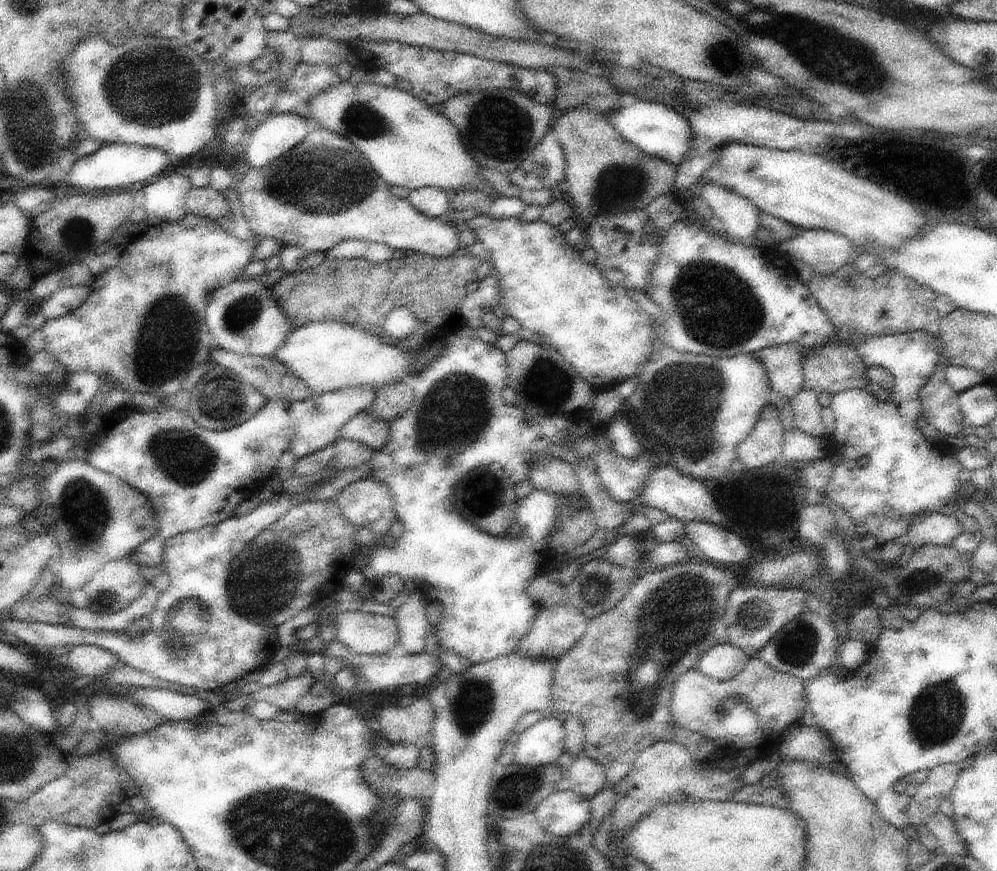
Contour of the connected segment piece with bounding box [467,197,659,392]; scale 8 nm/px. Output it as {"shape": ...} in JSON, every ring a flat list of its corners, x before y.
{"shape":[[554,197,543,208,541,219,536,222,526,222,520,217,490,218,484,214,474,216,467,223,476,232,477,241,482,242,490,251,489,254,492,254,493,272,498,276,502,290,499,302,507,316,516,318,523,328,540,334,540,338,550,342,562,358,580,372,593,390,600,392,640,376,652,356,654,340,658,340,659,336,653,327,656,323,654,317,630,298,625,287,614,284,595,264,586,262,581,253,570,248,566,234,557,226,571,217,575,217,571,200]]}

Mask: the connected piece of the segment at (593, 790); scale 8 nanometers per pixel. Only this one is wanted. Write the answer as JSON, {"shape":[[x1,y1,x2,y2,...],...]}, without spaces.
{"shape":[[579,756,572,763,566,777,571,782,571,789,582,796,586,796,588,800,591,800,591,798,596,796,602,788,607,786,604,768,602,768,602,765,599,762,596,762,596,760,592,758,588,758,588,756]]}

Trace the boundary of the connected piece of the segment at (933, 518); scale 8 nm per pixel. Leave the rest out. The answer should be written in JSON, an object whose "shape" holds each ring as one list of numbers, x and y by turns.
{"shape":[[934,512,934,514,920,514,912,520,908,528,909,544,914,549,924,544,949,546,964,532,962,522,955,516]]}

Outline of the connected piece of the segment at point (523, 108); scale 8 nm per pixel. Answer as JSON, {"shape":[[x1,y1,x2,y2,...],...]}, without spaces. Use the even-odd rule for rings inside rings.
{"shape":[[488,88,476,92,456,94,443,104,442,113,458,128,472,158,480,164,502,164,516,170,524,159,542,142,546,132,554,126,557,112,540,104,533,95,510,88],[500,120,500,126,498,126]]}

